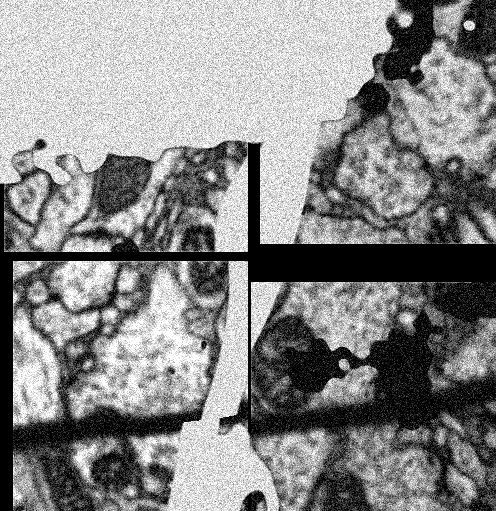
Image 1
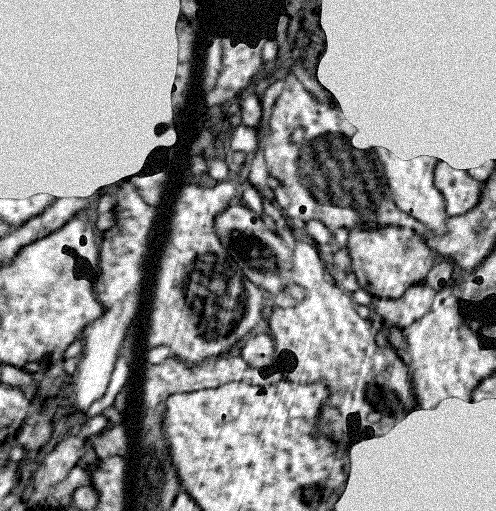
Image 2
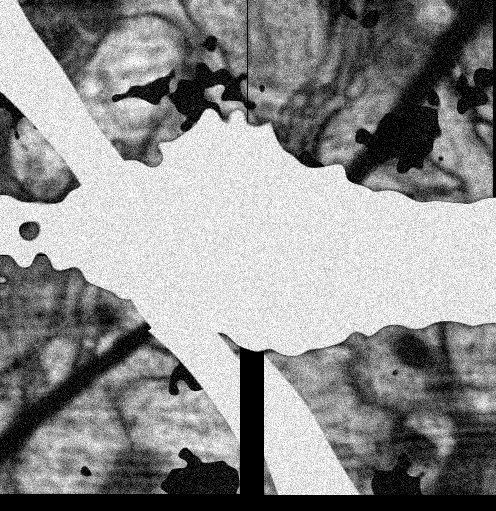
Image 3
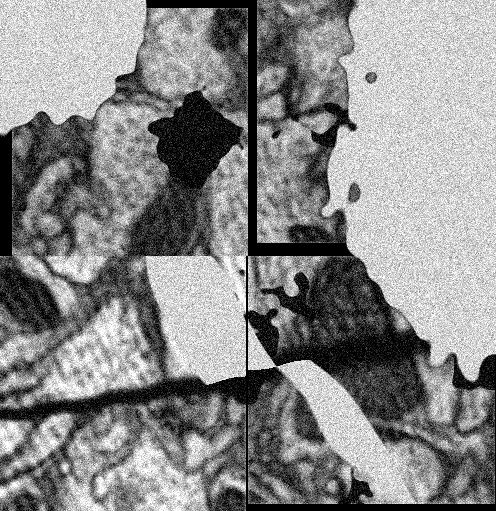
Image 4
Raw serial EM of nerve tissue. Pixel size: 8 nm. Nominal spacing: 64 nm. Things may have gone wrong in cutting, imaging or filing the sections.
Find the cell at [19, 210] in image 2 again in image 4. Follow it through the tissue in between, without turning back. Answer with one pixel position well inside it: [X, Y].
[0, 435]

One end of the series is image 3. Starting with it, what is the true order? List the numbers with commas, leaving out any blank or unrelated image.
3, 1, 2, 4

